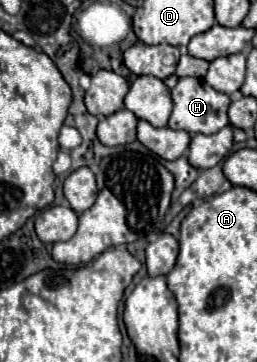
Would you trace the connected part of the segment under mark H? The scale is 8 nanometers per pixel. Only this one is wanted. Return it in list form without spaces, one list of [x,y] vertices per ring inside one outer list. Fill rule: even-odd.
[[[179,78],[177,86],[171,90],[173,96],[173,112],[169,118],[169,128],[173,130],[185,130],[189,134],[215,134],[217,130],[229,126],[227,108],[231,104],[231,98],[223,92],[213,90],[205,80],[201,78]]]

